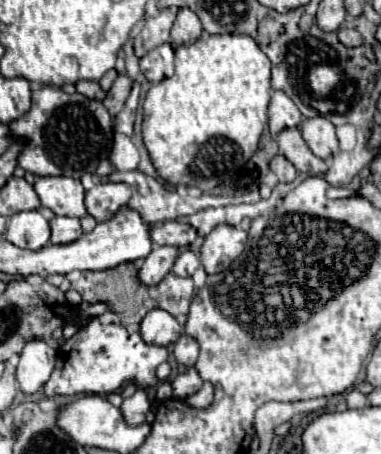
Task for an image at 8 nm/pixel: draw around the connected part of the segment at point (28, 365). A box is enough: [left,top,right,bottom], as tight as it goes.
[16,340,56,394]

